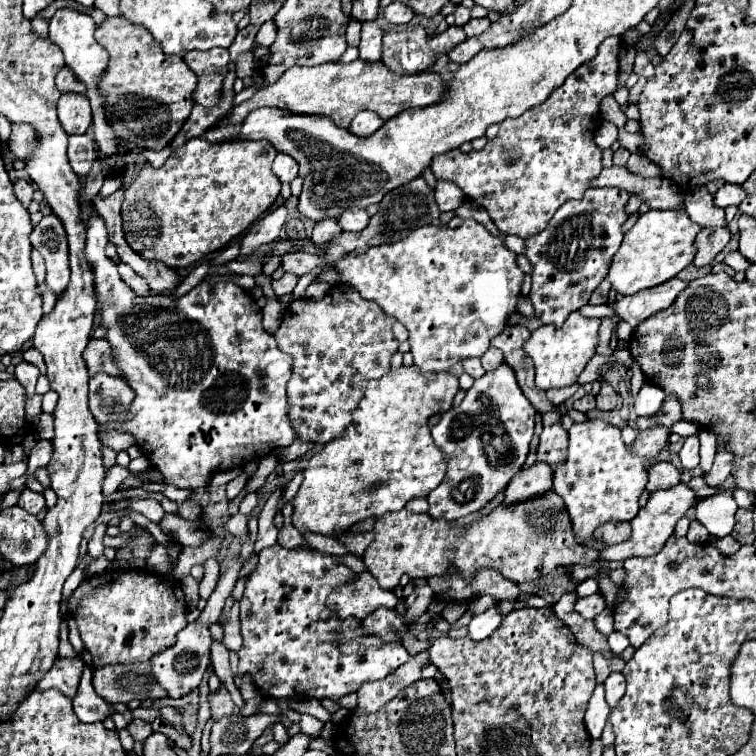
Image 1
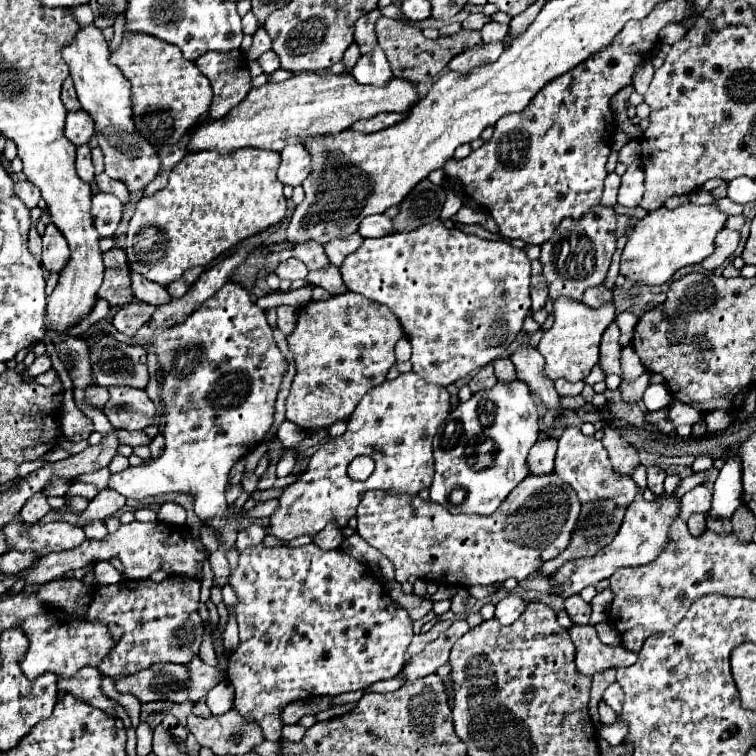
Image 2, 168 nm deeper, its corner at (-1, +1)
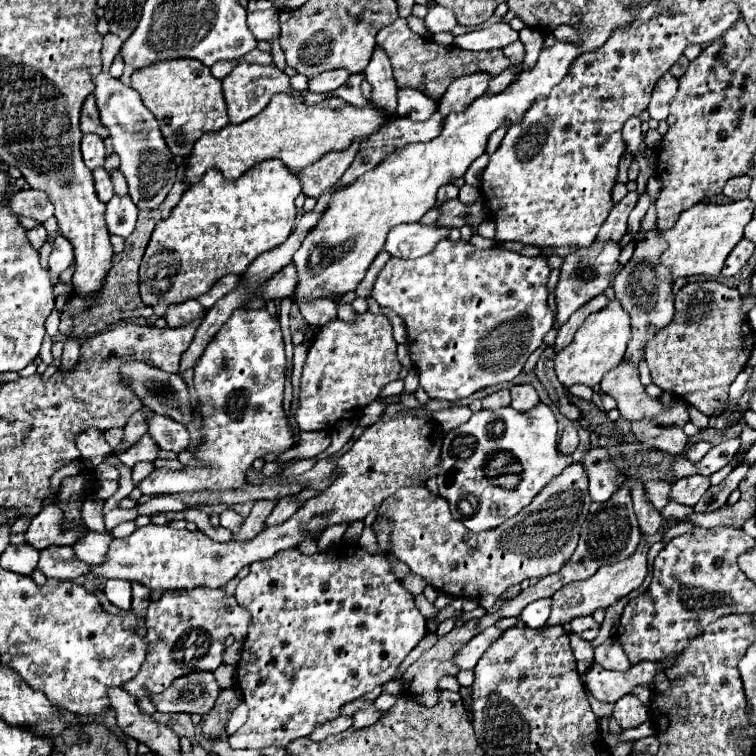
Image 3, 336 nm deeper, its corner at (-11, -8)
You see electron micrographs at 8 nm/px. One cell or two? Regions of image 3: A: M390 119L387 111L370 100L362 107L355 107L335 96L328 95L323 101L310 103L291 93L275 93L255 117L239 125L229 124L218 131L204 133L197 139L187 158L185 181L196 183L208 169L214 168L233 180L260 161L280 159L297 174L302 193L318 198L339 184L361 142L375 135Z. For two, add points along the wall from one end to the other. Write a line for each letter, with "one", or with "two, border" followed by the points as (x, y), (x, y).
A: two, border (361, 141), (357, 139), (342, 150), (330, 150), (302, 167), (296, 173)

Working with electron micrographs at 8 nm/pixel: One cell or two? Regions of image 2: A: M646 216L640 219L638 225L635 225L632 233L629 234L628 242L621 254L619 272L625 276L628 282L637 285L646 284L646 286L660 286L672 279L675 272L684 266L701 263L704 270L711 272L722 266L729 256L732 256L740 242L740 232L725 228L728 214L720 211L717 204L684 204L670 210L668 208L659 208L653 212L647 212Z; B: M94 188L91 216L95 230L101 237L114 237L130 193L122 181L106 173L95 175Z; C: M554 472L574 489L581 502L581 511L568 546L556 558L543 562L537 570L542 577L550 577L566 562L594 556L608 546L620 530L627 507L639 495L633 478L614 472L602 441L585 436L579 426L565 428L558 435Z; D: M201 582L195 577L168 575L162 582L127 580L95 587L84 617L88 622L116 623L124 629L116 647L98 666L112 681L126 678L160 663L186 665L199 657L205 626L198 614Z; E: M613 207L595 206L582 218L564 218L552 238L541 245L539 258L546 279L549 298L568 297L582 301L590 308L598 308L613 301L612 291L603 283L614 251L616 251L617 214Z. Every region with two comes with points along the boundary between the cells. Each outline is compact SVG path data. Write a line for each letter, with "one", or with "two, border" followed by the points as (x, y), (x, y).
A: two, border (724, 227), (714, 238), (713, 252), (701, 263)
B: two, border (95, 190), (113, 193), (124, 205)
C: two, border (581, 503), (592, 500), (612, 500), (616, 504), (626, 507)
D: one
E: two, border (602, 285), (592, 285), (581, 295), (581, 300)

